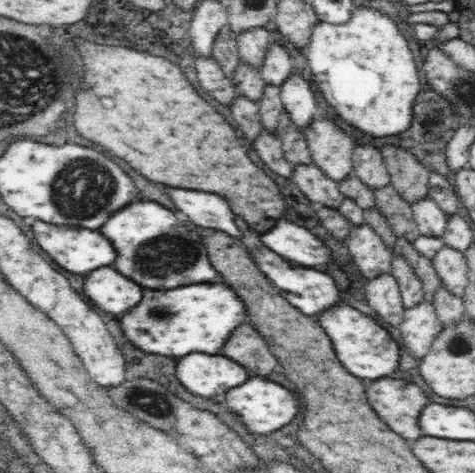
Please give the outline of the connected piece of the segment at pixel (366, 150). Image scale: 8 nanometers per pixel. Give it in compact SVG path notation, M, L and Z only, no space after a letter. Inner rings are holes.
M355 147L353 155L353 174L365 185L377 189L390 185L390 175L384 164L382 153L375 147Z

